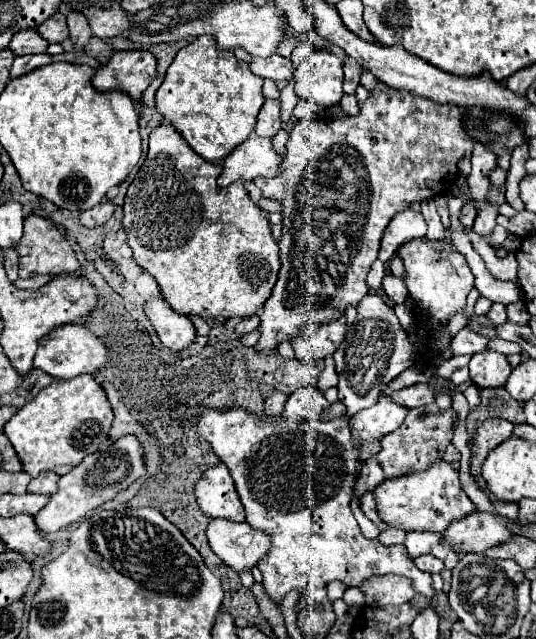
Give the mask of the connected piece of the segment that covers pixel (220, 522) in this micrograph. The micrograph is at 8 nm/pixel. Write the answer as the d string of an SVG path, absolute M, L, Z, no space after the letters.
M211 518L207 526L211 550L233 570L251 570L269 548L269 536L247 522Z

